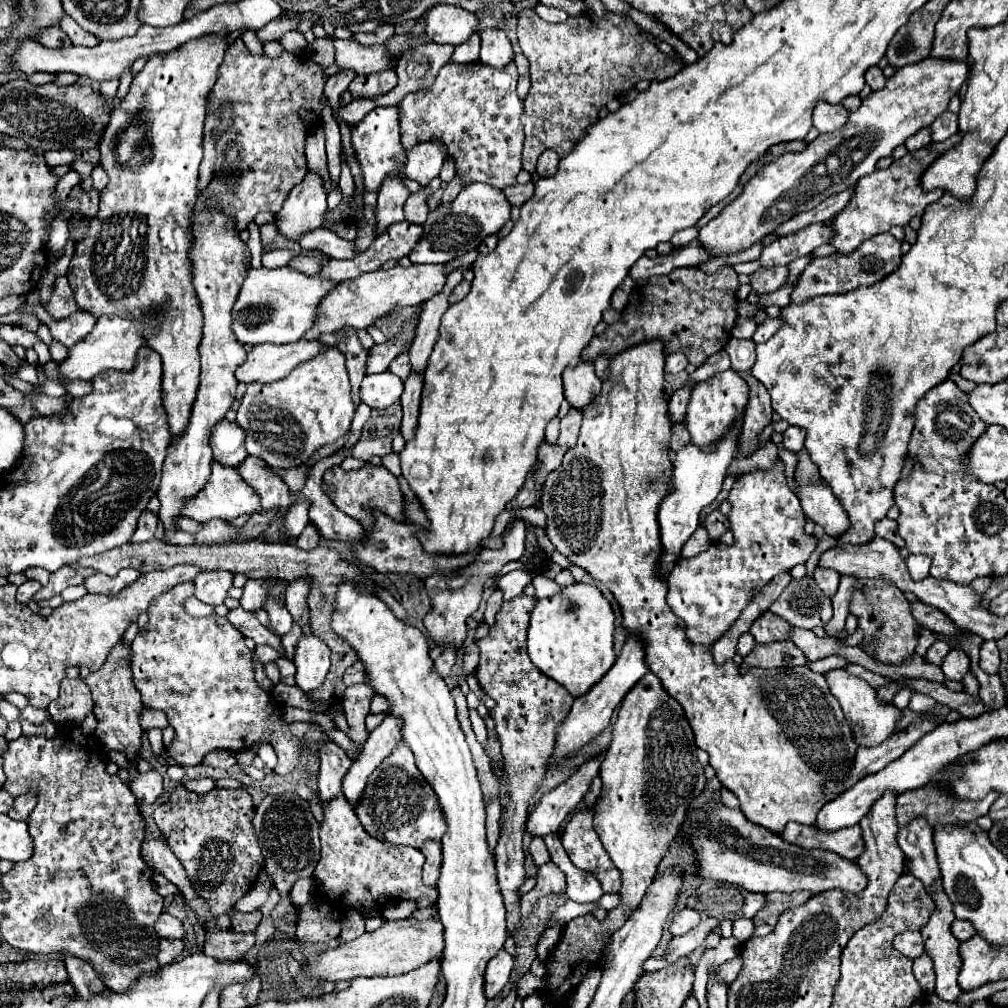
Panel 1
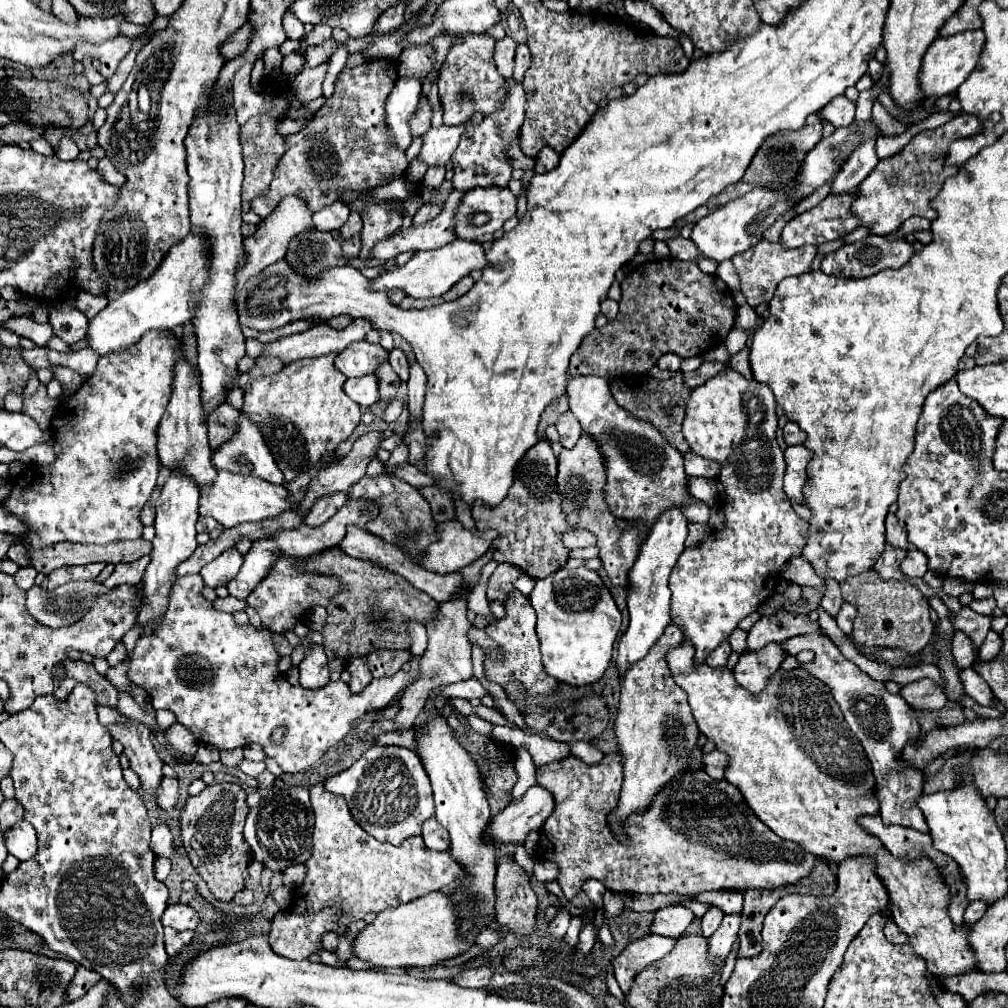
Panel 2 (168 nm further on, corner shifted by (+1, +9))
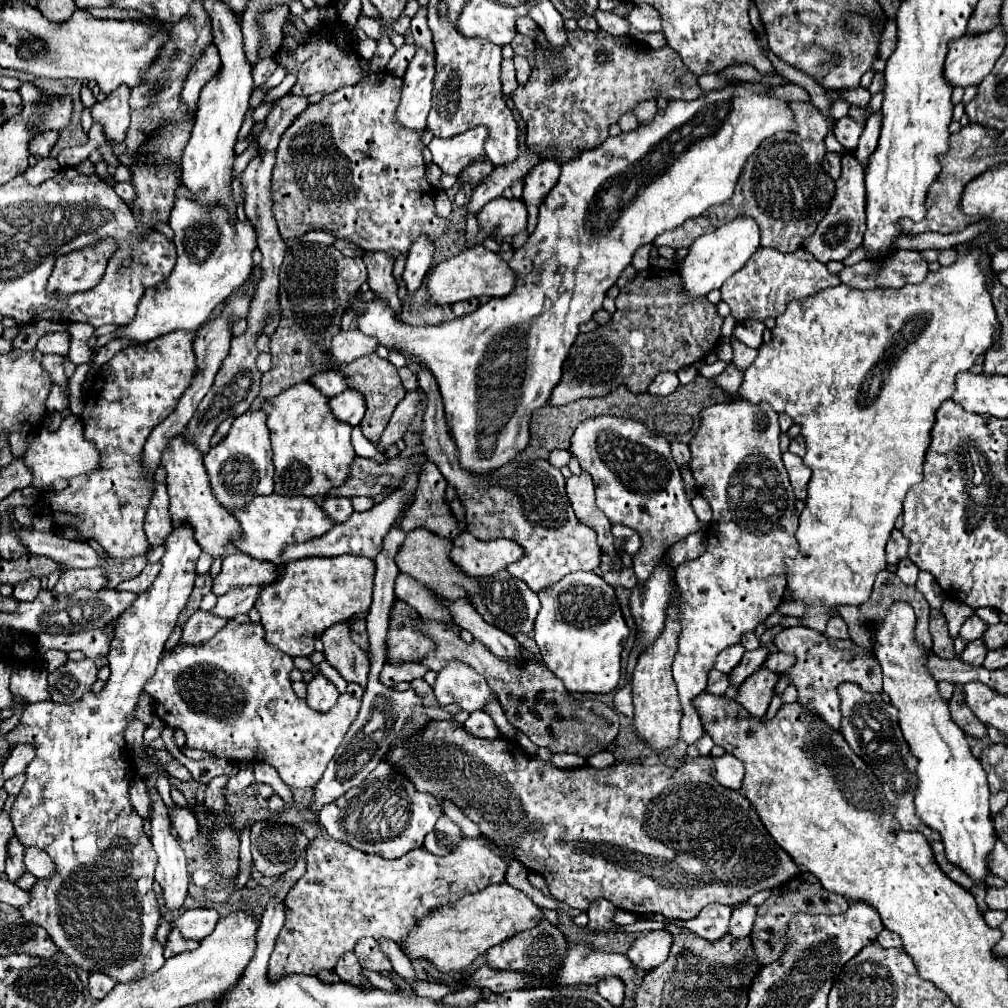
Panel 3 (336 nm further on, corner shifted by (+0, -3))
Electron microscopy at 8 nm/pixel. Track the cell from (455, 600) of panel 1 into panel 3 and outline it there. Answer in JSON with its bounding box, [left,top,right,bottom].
[432,660,494,712]

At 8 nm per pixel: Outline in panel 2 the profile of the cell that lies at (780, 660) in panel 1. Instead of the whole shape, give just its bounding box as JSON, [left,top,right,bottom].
[733,644,787,694]

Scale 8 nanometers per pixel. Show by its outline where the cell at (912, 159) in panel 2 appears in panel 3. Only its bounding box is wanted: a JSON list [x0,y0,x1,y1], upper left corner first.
[898,124,1000,236]

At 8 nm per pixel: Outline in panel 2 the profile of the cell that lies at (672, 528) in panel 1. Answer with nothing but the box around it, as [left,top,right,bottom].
[615,508,687,672]

